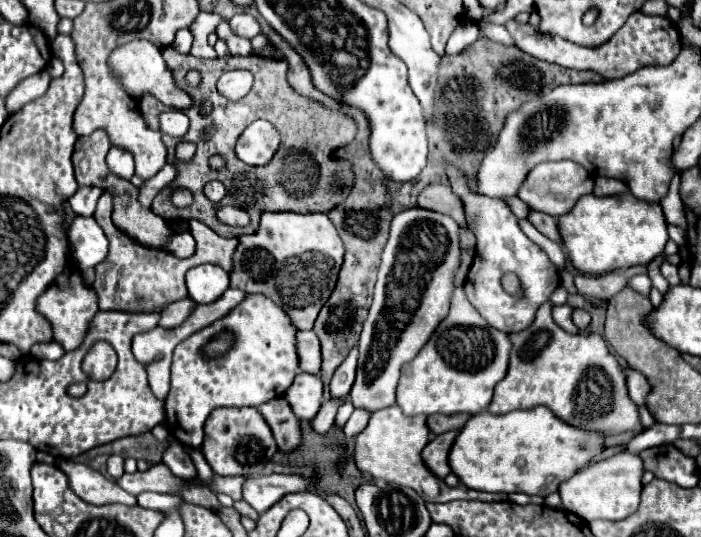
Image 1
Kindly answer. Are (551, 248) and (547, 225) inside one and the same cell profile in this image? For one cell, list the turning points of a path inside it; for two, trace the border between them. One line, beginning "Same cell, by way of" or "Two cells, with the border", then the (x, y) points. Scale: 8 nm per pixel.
Two cells, with the border (527, 219), (546, 238), (550, 238), (556, 244), (563, 245)

